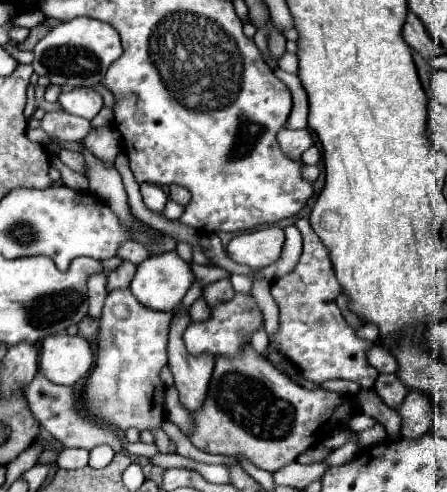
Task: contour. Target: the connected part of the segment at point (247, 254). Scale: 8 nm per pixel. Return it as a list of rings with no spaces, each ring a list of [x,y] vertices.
[[[263,226],[259,230],[243,232],[227,244],[227,256],[237,264],[247,264],[251,268],[265,268],[273,264],[283,248],[283,228]]]

